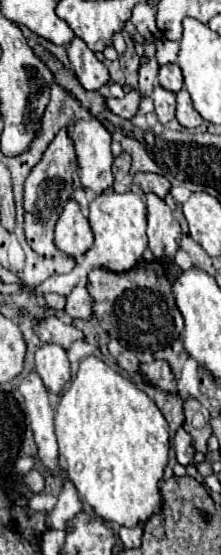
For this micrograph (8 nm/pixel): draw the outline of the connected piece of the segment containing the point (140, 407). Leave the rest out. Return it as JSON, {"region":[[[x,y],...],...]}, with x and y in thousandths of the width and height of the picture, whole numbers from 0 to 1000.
{"region":[[[439,643],[367,650],[321,697],[276,712],[249,741],[249,777],[267,795],[267,820],[303,831],[303,856],[357,885],[357,899],[421,914],[421,921],[548,950],[611,950],[665,942],[729,917],[719,867],[738,863],[765,813],[765,766],[701,723],[674,719],[584,683],[484,661]]]}

